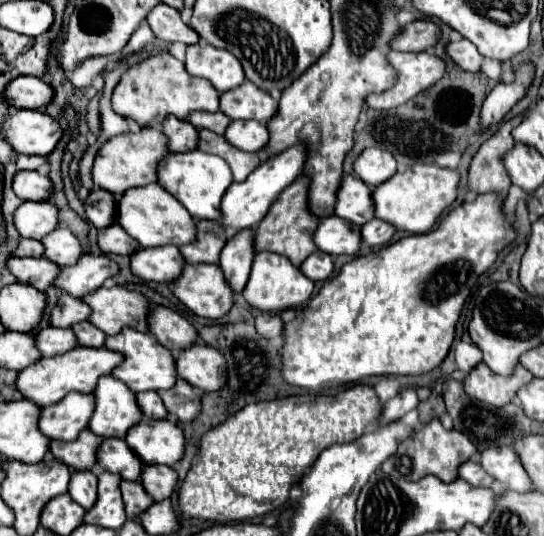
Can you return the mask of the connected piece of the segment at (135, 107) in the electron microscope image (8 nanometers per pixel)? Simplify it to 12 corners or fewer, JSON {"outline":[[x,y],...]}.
{"outline":[[169,52],[129,68],[117,114],[143,128],[217,112],[219,92]]}

